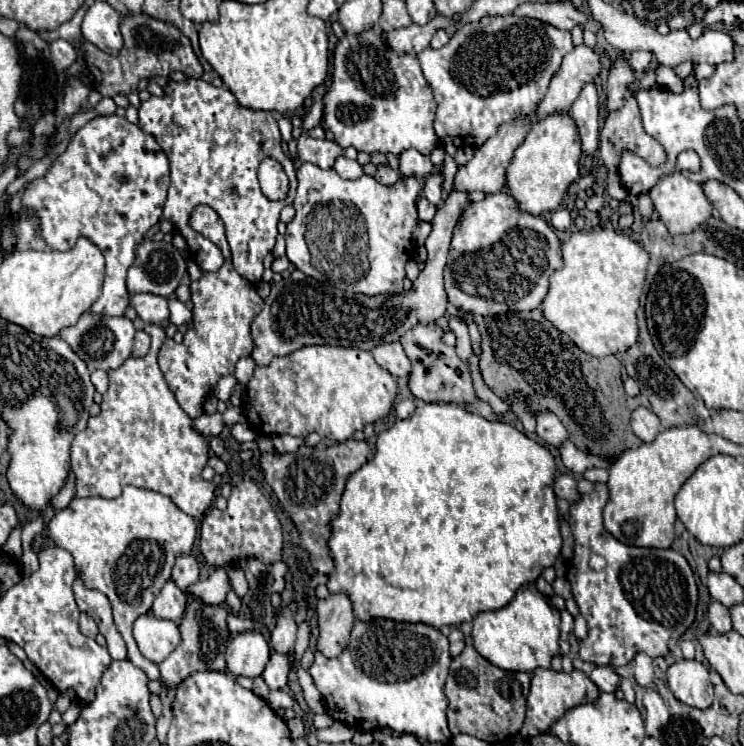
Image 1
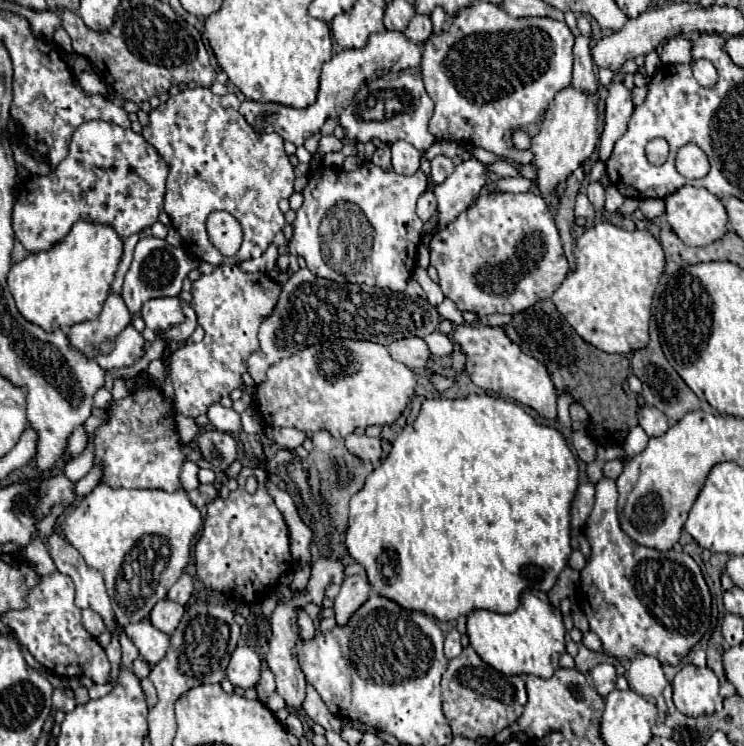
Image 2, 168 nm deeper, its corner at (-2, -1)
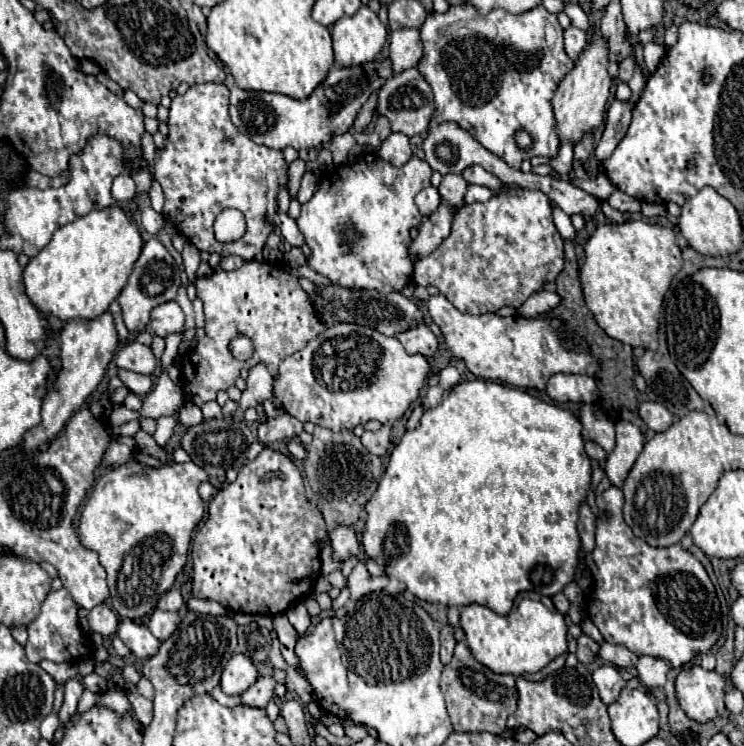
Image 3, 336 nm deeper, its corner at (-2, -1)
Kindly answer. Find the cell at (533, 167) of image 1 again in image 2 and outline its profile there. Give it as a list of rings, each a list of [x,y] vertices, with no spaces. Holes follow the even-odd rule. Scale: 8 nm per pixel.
[[[570,86],[570,88],[564,88],[562,92],[558,92],[556,98],[552,100],[550,108],[546,110],[540,130],[532,138],[532,146],[530,146],[530,150],[534,154],[532,166],[538,172],[536,188],[540,190],[542,196],[554,194],[558,184],[566,182],[570,178],[570,174],[578,166],[582,166],[594,152],[596,142],[598,142],[596,102],[598,102],[598,96],[586,96]]]

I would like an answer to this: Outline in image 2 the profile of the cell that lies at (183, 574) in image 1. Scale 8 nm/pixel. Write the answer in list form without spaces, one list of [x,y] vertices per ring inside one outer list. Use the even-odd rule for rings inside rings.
[[[184,572],[178,578],[178,582],[168,590],[168,598],[178,602],[178,604],[186,604],[190,594],[192,594],[192,590],[194,590],[194,578],[188,572]]]

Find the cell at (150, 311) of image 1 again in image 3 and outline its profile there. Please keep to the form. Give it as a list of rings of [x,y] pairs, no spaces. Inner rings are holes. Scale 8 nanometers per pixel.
[[[170,300],[154,308],[150,328],[162,338],[166,338],[168,334],[182,334],[186,330],[186,320],[184,320],[184,312],[178,306],[178,302]]]

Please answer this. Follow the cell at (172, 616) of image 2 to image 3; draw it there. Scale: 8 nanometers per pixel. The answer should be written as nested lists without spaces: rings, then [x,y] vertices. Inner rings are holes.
[[[154,610],[154,614],[150,616],[150,622],[148,622],[148,628],[158,640],[168,640],[178,624],[180,624],[180,616],[176,612]]]

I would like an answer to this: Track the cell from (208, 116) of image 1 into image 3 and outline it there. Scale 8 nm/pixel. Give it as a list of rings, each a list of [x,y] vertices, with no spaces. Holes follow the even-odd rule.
[[[210,82],[190,86],[184,96],[176,96],[172,100],[166,148],[156,152],[154,160],[154,176],[166,196],[162,216],[172,222],[188,242],[208,254],[236,254],[244,260],[254,260],[262,252],[272,230],[280,230],[284,240],[302,248],[304,236],[296,222],[288,214],[280,214],[276,210],[278,188],[288,182],[288,164],[280,150],[258,146],[234,128],[228,114],[228,96],[230,90],[224,84]],[[226,208],[236,208],[244,214],[246,232],[242,238],[222,244],[214,238],[212,224]],[[268,220],[276,226],[268,228]]]

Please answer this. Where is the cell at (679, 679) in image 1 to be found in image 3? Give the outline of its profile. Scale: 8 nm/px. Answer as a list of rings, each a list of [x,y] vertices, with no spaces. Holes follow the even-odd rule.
[[[688,666],[676,678],[676,698],[688,718],[710,722],[724,714],[726,680],[702,666]]]

